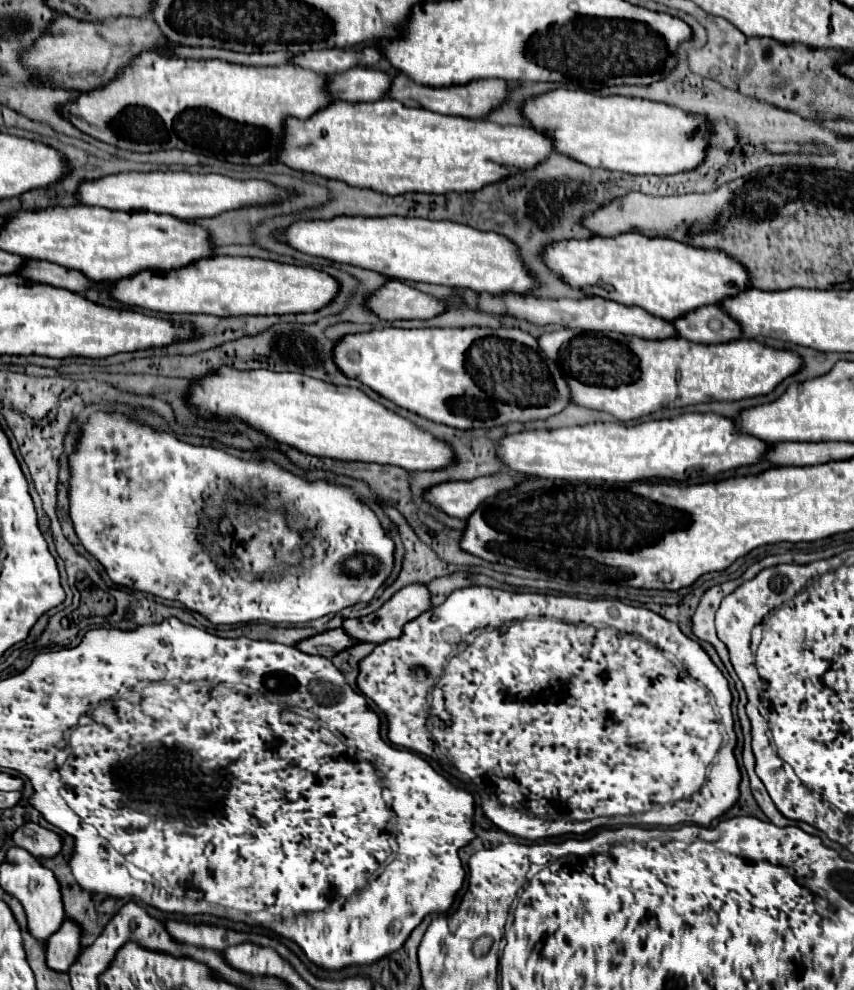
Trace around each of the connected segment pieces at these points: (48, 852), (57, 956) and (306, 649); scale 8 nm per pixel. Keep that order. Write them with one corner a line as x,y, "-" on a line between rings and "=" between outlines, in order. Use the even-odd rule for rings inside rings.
25,823
11,835
13,843
35,857
55,857
63,847
63,837
37,823
=
63,921
61,929
47,941
47,965
55,971
67,971
81,951
81,929
73,921
=
331,629
331,631
323,631
323,633
317,633
313,637
307,637
307,639
301,639
295,647
303,653
309,653
309,655
321,655
321,657
333,657
335,653
339,653
341,649
347,649
355,645
355,641
345,635
345,631
341,629

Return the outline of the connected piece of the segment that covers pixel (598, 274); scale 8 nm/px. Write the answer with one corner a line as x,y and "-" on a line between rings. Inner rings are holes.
621,233
621,237
593,235
577,241
555,241
553,245
545,245
545,253
541,253
541,259
565,285
581,289
585,295
603,297
629,307
635,305
667,321
673,321
679,315
685,315
687,311
693,311
701,305
715,305
723,297
747,289
747,271
725,253
695,249
671,239
649,239
639,233

